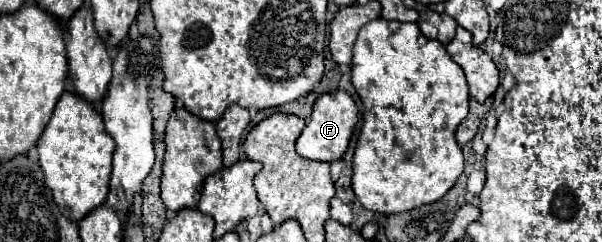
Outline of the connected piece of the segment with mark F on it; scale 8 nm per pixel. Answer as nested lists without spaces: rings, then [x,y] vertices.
[[[334,90],[334,92],[322,94],[322,96],[318,96],[312,116],[296,142],[296,152],[308,160],[320,160],[320,162],[340,160],[344,156],[344,152],[348,150],[356,122],[358,122],[358,108],[354,104],[354,100],[350,98],[350,94],[346,94],[344,90]]]

